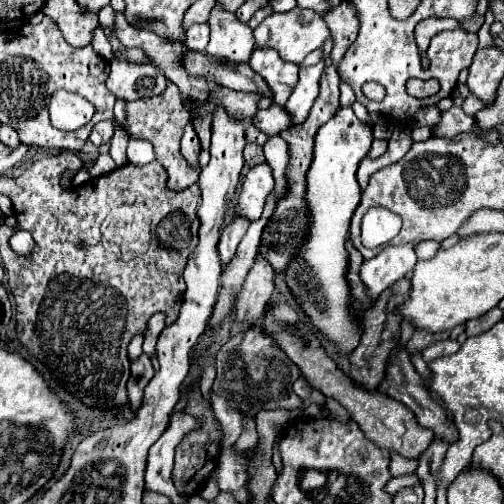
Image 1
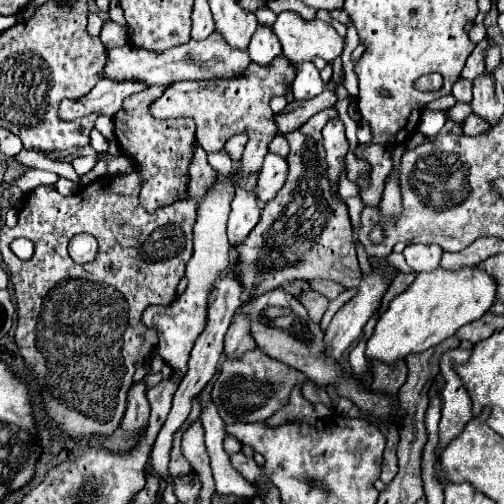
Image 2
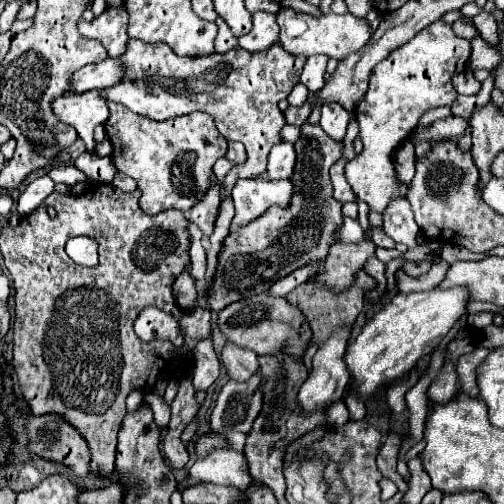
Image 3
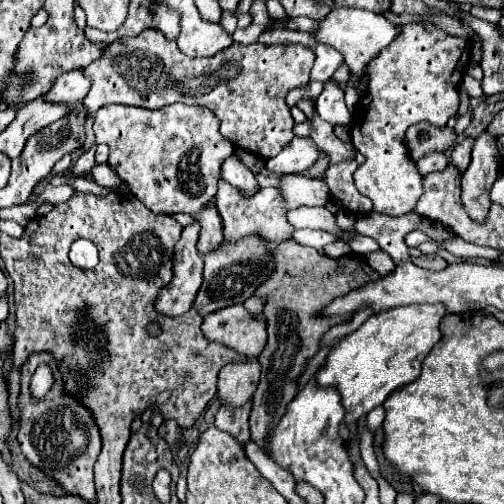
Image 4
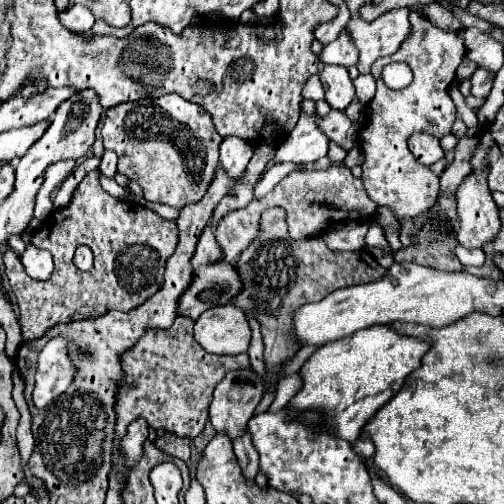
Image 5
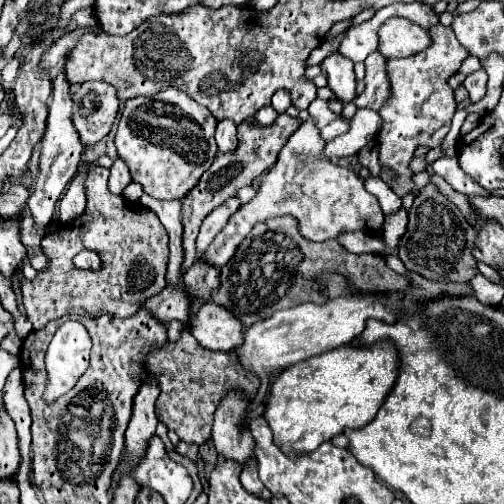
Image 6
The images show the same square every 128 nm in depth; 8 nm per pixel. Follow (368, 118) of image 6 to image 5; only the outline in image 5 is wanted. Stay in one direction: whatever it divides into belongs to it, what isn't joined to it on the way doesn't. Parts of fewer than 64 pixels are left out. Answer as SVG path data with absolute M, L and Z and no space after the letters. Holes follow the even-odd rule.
M282 162L282 164L274 164L268 172L262 174L262 178L258 180L256 188L254 188L254 198L262 198L266 196L284 176L288 176L294 170L300 170L302 164L294 164L294 162Z

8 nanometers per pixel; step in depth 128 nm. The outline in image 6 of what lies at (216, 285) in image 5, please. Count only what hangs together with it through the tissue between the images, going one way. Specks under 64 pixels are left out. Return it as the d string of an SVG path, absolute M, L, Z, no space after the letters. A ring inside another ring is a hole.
M164 288L164 292L148 298L140 308L144 308L148 314L152 314L156 320L162 320L164 324L170 320L188 322L188 296L180 288L180 292L172 292L172 288Z

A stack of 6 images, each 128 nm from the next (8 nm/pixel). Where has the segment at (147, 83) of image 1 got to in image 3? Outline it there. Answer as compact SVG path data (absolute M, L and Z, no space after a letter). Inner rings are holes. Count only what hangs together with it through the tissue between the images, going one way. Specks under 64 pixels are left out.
M100 90L84 94L65 93L52 102L52 112L58 120L70 122L82 136L94 134L94 128L108 120L108 106L100 96Z

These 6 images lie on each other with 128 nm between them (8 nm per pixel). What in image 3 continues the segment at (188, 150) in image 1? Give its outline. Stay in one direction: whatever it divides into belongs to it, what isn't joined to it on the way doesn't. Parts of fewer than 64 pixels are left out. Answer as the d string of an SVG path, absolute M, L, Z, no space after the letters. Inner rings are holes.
M214 176L210 180L212 180L212 184L210 184L210 190L206 192L204 200L200 200L200 204L196 204L196 208L190 210L190 222L194 222L206 238L210 238L210 234L214 230L214 222L218 218L218 210L220 210L220 202L222 202L220 190L214 184Z

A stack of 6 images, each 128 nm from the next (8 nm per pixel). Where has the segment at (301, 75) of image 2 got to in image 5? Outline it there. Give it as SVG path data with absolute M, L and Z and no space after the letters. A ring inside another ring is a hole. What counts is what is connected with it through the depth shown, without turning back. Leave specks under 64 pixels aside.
M342 32L334 42L322 48L320 60L322 64L340 64L340 66L354 66L358 62L358 48L350 36L350 32Z

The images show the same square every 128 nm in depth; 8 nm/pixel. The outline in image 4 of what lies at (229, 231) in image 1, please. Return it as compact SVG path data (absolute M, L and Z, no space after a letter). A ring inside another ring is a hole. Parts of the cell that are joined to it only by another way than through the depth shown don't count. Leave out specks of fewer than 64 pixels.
M234 152L230 154L222 166L220 166L220 178L228 184L232 184L234 188L240 188L246 192L246 196L252 196L254 192L260 190L254 174L250 172L250 168L240 160L240 156ZM288 174L282 176L284 182L280 184L288 210L298 208L302 204L306 206L324 206L328 202L328 186L324 180L306 178L300 174Z

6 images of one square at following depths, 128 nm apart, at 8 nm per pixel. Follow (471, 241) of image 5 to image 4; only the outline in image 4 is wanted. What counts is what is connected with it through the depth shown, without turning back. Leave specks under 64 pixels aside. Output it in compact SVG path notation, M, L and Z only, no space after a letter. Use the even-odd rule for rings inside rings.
M482 132L474 142L472 162L468 170L462 174L462 196L460 196L464 210L478 224L484 224L484 220L488 218L488 210L492 204L488 188L492 188L498 168L500 156L496 138Z

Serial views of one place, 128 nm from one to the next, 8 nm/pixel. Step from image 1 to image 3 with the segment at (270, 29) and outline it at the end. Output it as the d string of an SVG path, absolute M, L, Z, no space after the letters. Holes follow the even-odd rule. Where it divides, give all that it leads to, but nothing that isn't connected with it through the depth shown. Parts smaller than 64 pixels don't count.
M280 8L278 10L278 24L280 24L280 42L284 50L292 54L302 54L302 56L312 56L312 54L326 54L336 60L344 60L348 54L358 52L362 46L366 46L374 30L368 24L366 18L358 18L352 12L344 14L326 14L326 16L308 16L304 12L296 12L292 8Z

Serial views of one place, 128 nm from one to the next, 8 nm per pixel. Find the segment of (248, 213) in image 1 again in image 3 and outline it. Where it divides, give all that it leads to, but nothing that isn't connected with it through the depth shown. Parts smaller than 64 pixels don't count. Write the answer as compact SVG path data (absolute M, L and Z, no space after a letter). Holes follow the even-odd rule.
M282 142L276 144L276 148L272 148L272 154L268 158L268 176L272 180L280 180L280 178L290 178L296 166L296 150L294 144L290 142Z

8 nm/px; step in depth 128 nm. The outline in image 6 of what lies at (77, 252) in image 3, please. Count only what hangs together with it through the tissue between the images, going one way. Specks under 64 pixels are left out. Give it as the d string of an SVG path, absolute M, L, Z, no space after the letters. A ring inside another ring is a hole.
M82 250L76 258L74 258L74 266L82 268L82 270L96 270L102 268L100 264L100 254L96 250Z

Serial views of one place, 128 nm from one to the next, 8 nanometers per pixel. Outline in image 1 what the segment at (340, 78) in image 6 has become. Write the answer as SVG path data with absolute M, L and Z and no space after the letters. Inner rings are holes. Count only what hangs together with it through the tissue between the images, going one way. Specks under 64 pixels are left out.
M350 106L340 108L336 116L326 122L314 140L314 160L308 172L308 208L312 212L312 228L308 244L302 246L296 262L290 264L286 284L298 298L300 306L310 316L310 324L316 326L322 336L330 338L338 350L350 352L360 342L360 328L352 320L350 312L350 288L344 282L348 268L348 254L344 242L348 236L348 224L356 204L360 202L360 186L356 182L356 170L366 156L372 142L372 134L356 118Z

